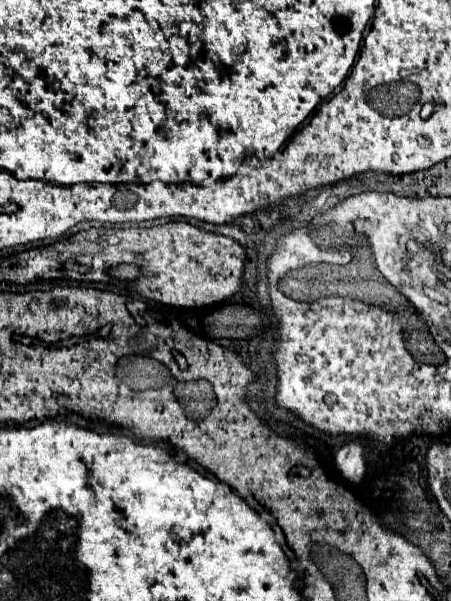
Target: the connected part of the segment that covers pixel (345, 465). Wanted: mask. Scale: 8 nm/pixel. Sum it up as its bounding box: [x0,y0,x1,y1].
[333,442,365,484]

